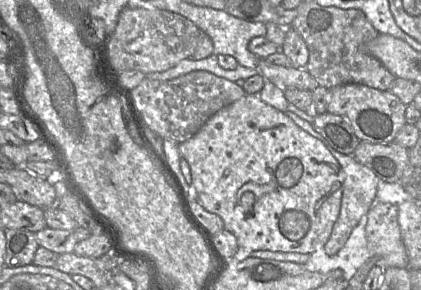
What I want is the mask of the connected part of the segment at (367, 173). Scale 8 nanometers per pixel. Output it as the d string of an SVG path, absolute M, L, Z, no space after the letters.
M291 111L284 112L298 127L309 133L311 136L320 140L332 156L339 162L345 173L345 181L343 185L341 208L339 216L333 226L331 235L324 245L325 252L329 255L335 255L347 242L354 227L359 223L363 216L367 216L371 207L375 204L375 196L380 179L367 167L359 163L353 155L344 155L337 152L328 140L318 133L309 122L298 117Z

